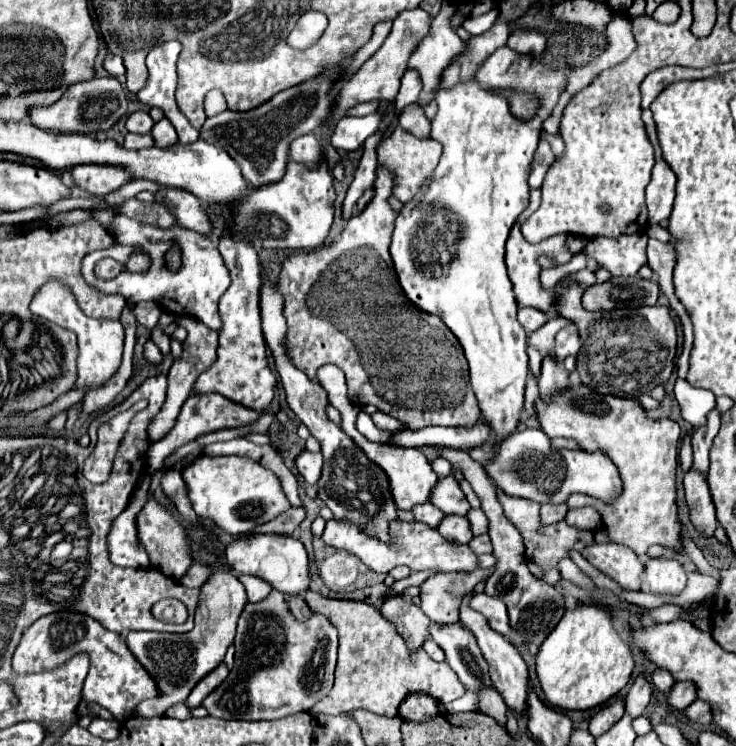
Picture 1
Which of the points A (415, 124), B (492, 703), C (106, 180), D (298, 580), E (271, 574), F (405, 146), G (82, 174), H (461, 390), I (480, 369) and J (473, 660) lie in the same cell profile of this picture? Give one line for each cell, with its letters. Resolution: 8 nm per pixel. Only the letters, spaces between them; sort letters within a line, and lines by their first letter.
A
B
C G
D E
F
H
I
J

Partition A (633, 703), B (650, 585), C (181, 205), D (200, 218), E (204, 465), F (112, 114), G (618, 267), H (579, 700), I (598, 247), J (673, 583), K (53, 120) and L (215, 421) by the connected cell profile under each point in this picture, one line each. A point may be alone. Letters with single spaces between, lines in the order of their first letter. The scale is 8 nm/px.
A
B J
C D
E
F K
G I
H
L

